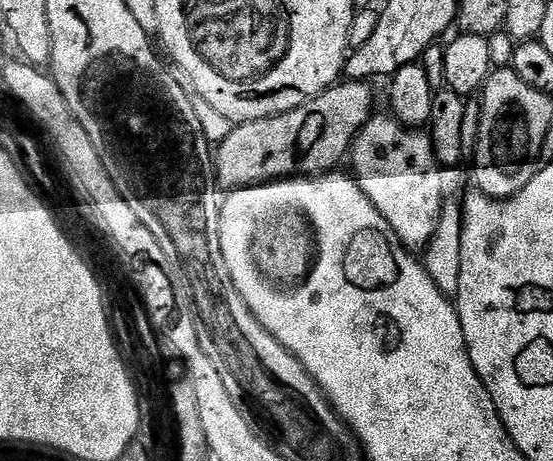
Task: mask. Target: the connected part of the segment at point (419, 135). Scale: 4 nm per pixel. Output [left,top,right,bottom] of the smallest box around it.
[351,115,445,250]

